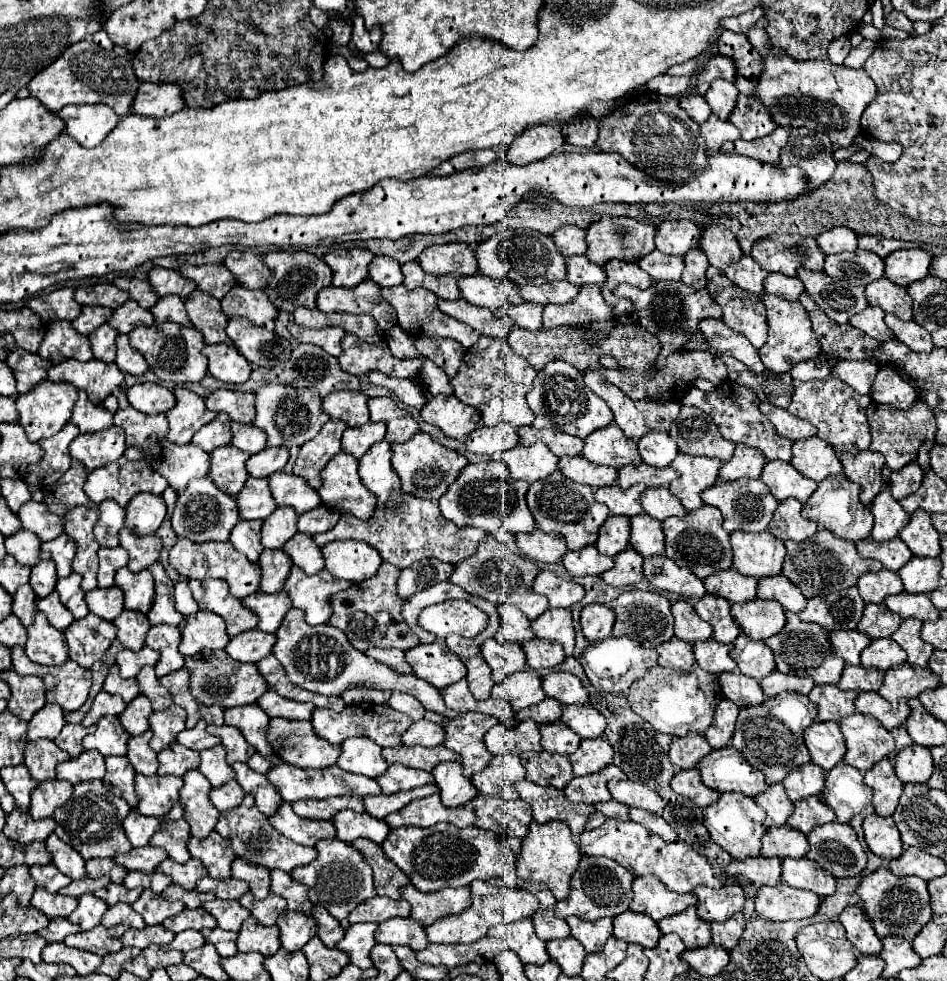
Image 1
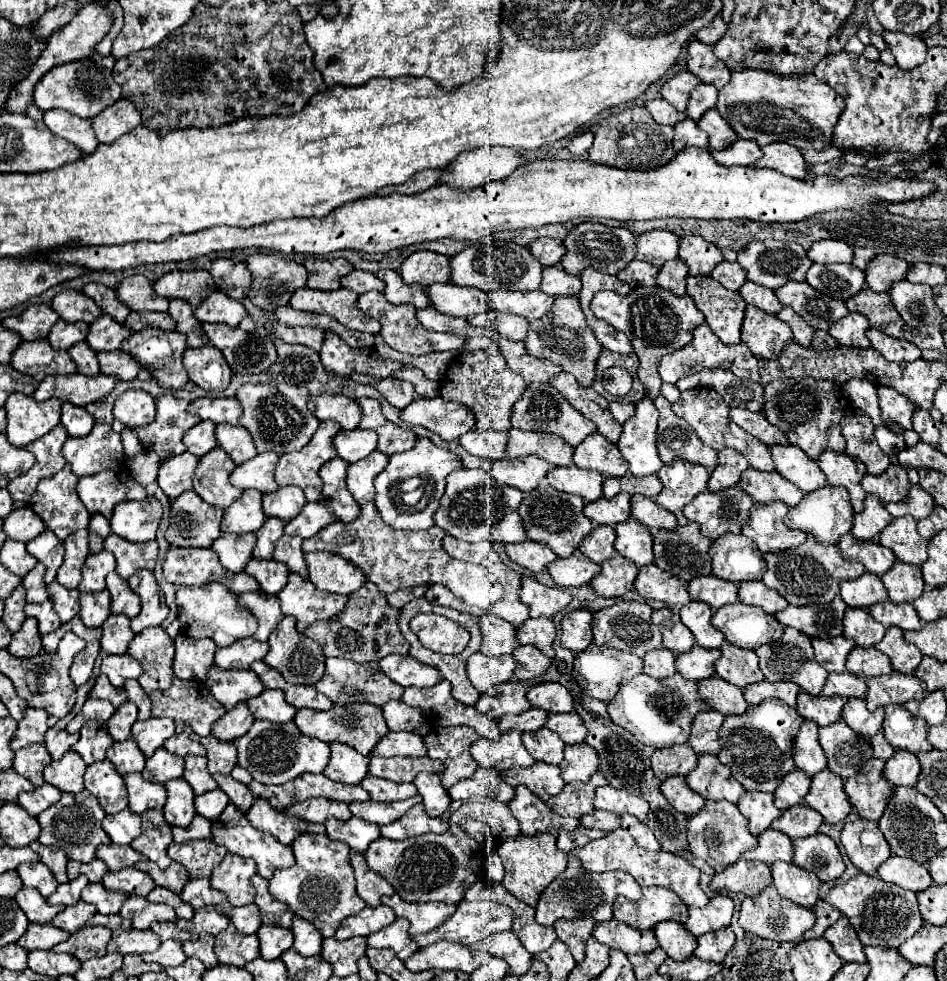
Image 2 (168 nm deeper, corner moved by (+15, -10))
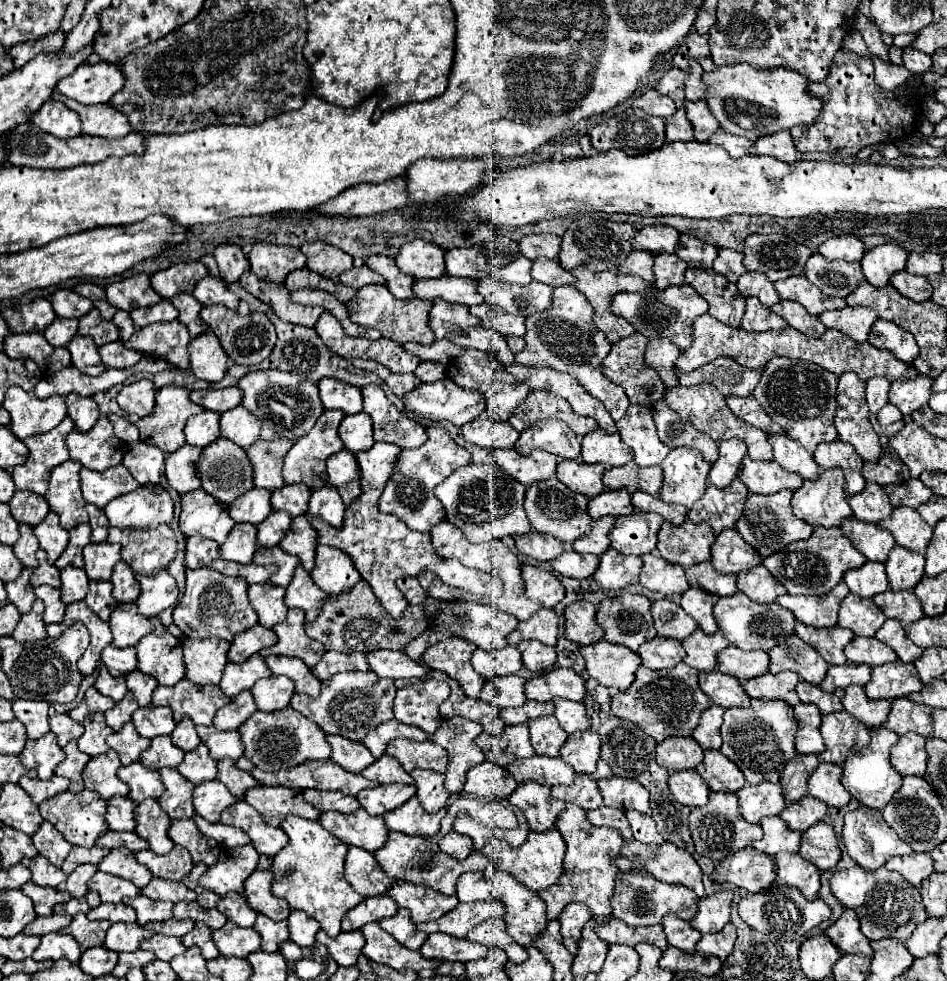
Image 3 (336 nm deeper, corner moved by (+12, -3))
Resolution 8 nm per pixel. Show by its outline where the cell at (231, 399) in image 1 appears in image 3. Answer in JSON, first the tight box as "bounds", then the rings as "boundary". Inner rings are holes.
{"bounds":[189,386,243,412],"boundary":[[[233,386],[233,388],[223,388],[223,390],[193,390],[189,396],[195,404],[213,410],[213,412],[227,412],[235,406],[241,404],[243,392]]]}

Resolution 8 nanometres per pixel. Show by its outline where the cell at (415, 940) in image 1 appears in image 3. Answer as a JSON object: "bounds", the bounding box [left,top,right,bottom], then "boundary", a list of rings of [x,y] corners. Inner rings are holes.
{"bounds":[379,908,427,950],"boundary":[[[399,908],[395,916],[387,918],[387,920],[381,920],[379,926],[391,934],[395,940],[399,940],[405,948],[409,950],[419,950],[421,944],[425,942],[427,934],[425,932],[419,932],[417,926],[411,922],[409,918],[409,912],[405,908]]]}

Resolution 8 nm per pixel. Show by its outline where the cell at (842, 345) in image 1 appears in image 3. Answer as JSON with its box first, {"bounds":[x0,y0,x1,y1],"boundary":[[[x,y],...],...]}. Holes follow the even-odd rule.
{"bounds":[771,300,825,336],"boundary":[[[781,300],[771,308],[771,312],[785,318],[791,328],[795,328],[807,336],[819,336],[819,332],[825,332],[825,326],[815,316],[811,316],[799,302]]]}

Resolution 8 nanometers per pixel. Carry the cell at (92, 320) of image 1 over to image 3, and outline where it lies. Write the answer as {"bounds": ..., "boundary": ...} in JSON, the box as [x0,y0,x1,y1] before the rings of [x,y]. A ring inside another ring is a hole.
{"bounds":[43,318,79,346],"boundary":[[[55,318],[53,324],[45,328],[43,336],[45,336],[47,342],[53,344],[53,346],[67,346],[69,340],[77,334],[77,324],[79,324],[79,322],[77,322],[75,318],[69,318],[69,320],[65,320],[65,318]]]}

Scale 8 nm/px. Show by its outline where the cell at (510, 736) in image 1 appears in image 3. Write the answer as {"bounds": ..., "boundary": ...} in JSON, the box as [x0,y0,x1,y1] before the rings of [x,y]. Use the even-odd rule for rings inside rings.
{"bounds":[475,724,535,766],"boundary":[[[527,724],[505,726],[505,730],[499,736],[481,732],[475,738],[475,744],[483,748],[487,760],[491,760],[499,766],[509,766],[513,760],[535,756],[535,750],[529,742]]]}

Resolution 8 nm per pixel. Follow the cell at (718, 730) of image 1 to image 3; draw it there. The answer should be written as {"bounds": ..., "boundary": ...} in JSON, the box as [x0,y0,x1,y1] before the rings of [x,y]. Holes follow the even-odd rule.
{"bounds":[693,706,723,748],"boundary":[[[711,706],[703,712],[697,728],[693,730],[693,738],[699,742],[701,748],[721,748],[721,728],[723,722],[723,708],[721,706]]]}

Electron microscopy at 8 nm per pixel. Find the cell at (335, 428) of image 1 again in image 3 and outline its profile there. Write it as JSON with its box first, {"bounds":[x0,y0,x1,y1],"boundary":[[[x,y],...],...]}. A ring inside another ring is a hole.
{"bounds":[283,410,343,490],"boundary":[[[325,410],[323,416],[319,416],[319,422],[315,424],[315,428],[311,428],[309,434],[305,434],[303,438],[299,438],[293,448],[287,452],[285,456],[285,466],[283,466],[283,478],[285,484],[297,484],[303,482],[305,486],[309,486],[311,490],[321,488],[323,484],[327,484],[327,472],[325,472],[325,460],[343,450],[343,442],[337,434],[339,422],[343,420],[343,412],[341,410]]]}

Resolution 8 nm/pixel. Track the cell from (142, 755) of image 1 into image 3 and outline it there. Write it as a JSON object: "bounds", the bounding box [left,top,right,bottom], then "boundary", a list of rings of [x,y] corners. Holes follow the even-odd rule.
{"bounds":[107,722,149,766],"boundary":[[[127,722],[127,724],[123,724],[123,728],[119,732],[111,734],[107,738],[107,746],[111,750],[115,750],[119,754],[119,758],[121,758],[121,764],[127,766],[127,764],[141,758],[141,752],[145,748],[149,748],[149,740],[135,732],[133,722]]]}

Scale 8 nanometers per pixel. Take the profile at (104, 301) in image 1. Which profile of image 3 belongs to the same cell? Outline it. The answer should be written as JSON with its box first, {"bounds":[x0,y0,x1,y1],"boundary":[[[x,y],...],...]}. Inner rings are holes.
{"bounds":[51,290,93,318],"boundary":[[[57,290],[51,304],[59,318],[81,318],[93,308],[91,300],[79,296],[75,290]]]}

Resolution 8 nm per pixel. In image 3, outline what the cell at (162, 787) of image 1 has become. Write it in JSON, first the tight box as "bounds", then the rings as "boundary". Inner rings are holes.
{"bounds":[117,762,163,804],"boundary":[[[141,762],[121,766],[117,776],[129,786],[129,798],[135,804],[143,802],[145,798],[159,798],[163,794],[163,782],[159,780],[159,774]]]}

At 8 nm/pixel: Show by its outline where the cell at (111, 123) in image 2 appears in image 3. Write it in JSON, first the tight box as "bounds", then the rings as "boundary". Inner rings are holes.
{"bounds":[51,91,127,138],"boundary":[[[54,91],[51,100],[65,102],[71,110],[75,110],[81,118],[81,134],[87,136],[101,136],[101,138],[119,138],[127,136],[127,116],[119,116],[115,108],[109,104],[95,104],[95,106],[83,106],[71,98],[65,98],[63,94]]]}

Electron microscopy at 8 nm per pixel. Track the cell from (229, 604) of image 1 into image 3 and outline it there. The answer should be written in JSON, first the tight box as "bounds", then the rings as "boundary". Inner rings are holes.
{"bounds":[173,568,257,642],"boundary":[[[211,568],[187,570],[187,588],[173,610],[173,624],[181,628],[181,632],[189,638],[205,640],[219,636],[231,642],[239,632],[245,632],[247,628],[257,624],[257,612],[249,606],[247,600],[247,586],[247,580],[229,578]]]}

